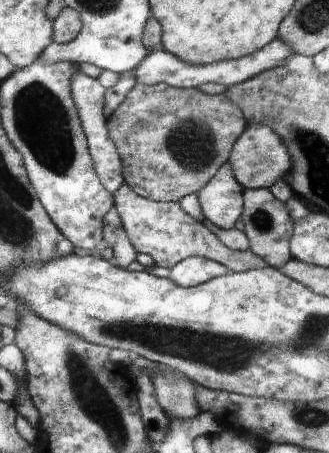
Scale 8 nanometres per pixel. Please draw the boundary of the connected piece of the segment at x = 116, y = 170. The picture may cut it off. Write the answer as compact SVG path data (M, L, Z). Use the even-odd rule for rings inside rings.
M72 63L75 74L71 79L71 94L74 96L76 107L78 108L79 118L82 120L83 130L87 134L87 146L90 148L91 158L94 161L95 170L100 175L104 187L113 193L124 183L122 173L122 162L117 147L109 138L107 119L104 118L102 107L104 107L105 87L94 78L88 77L81 71L78 63Z

